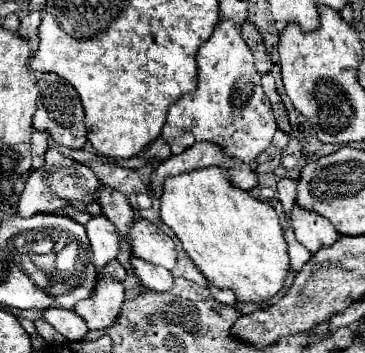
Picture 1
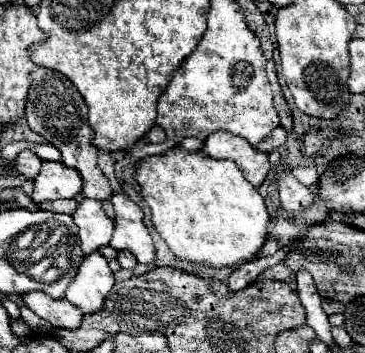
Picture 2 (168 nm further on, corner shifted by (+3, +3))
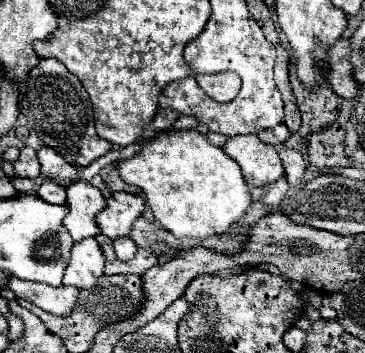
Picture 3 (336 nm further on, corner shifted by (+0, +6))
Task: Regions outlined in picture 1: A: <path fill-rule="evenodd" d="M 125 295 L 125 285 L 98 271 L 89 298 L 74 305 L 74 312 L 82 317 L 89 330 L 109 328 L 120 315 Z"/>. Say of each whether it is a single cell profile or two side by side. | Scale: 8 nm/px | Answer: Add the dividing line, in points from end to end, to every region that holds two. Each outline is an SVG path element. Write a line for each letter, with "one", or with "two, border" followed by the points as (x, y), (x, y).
A: one

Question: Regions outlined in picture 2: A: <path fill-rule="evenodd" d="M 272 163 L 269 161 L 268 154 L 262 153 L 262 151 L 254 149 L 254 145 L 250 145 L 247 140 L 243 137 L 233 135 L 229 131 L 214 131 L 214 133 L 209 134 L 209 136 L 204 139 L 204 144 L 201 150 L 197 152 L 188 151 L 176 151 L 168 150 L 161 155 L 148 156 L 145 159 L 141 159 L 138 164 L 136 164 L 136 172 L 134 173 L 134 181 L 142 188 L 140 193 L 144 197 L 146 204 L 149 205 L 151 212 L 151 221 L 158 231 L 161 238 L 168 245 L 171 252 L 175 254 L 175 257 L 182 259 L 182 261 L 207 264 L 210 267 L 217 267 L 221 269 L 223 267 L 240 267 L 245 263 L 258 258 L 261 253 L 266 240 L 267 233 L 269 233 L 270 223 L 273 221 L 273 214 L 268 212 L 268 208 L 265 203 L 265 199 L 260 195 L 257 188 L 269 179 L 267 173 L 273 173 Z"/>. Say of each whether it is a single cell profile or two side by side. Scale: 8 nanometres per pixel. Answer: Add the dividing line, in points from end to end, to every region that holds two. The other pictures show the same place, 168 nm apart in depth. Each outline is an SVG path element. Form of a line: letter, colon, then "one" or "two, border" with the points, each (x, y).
A: two, border (201, 150), (210, 157), (228, 158), (231, 160), (244, 177), (256, 188)

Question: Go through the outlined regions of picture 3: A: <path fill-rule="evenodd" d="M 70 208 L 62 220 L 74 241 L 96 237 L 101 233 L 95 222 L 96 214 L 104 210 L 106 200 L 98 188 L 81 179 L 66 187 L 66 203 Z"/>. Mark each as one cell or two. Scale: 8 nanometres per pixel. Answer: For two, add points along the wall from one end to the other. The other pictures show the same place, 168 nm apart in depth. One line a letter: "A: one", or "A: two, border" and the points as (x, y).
A: one

